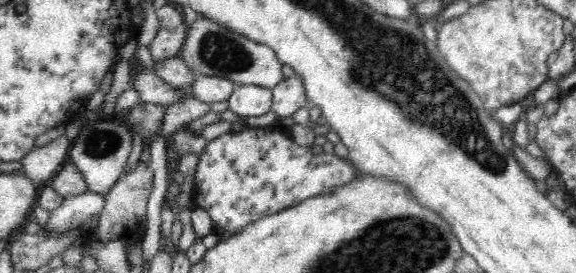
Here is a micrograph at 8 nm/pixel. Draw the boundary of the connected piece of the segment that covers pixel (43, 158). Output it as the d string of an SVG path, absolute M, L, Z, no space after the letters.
M64 135L45 146L35 146L20 160L23 165L21 171L25 172L25 176L29 177L35 185L47 181L68 162L71 145L72 140Z

